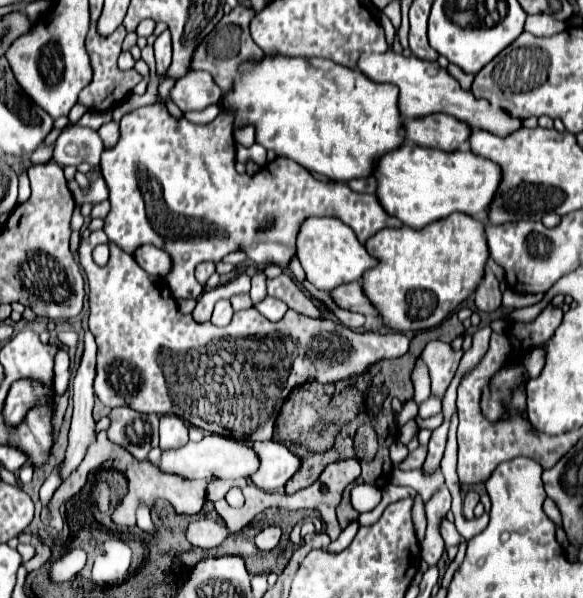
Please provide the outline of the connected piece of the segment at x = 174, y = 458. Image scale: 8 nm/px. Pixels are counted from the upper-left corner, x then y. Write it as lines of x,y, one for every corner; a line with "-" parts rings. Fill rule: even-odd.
206,434
204,440
196,442
188,442
182,448
174,448
174,450
162,450
160,456
160,464
158,468
166,474
176,474
184,480
194,480
194,478
248,478
248,474
252,474
252,470
256,470
258,466
258,458
256,454
252,454
250,444
246,442
238,442
234,438
226,438
226,436
218,436
218,434

